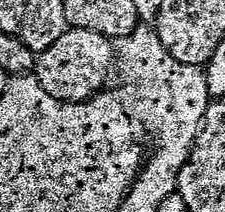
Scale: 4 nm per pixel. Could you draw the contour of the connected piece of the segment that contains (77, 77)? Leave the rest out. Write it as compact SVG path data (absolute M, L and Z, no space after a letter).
M70 28L63 35L63 39L59 43L55 43L50 50L40 54L37 58L37 67L35 76L39 79L39 83L43 87L43 91L47 91L47 95L51 95L60 101L89 101L92 97L97 96L106 88L105 73L115 69L115 49L112 44L107 43L107 38L99 35L95 31L87 31L86 29Z

